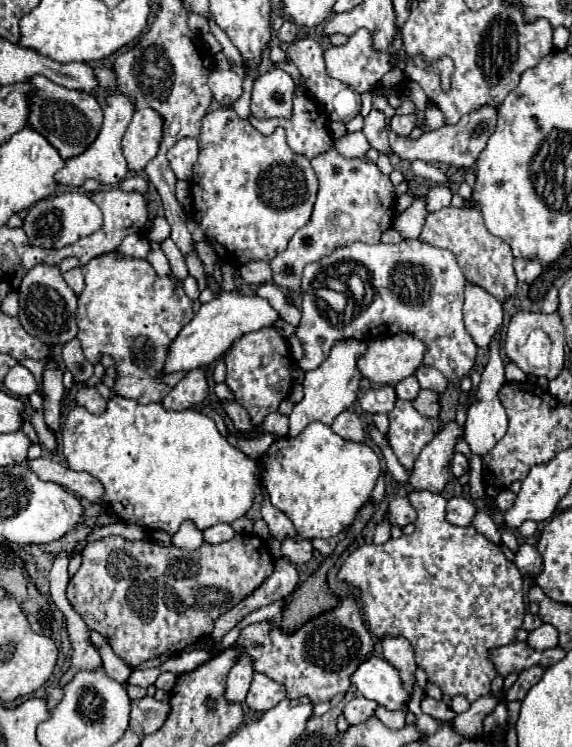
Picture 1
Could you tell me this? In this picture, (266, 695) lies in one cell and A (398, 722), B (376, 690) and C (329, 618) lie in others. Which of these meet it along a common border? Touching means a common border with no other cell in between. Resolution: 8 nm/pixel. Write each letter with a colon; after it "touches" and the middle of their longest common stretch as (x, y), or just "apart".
A: apart
B: apart
C: touches (274, 681)

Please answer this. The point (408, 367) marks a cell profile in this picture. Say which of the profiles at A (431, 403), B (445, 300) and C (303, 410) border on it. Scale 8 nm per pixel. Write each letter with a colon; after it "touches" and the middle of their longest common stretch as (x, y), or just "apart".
A: apart
B: touches (405, 333)
C: touches (357, 360)

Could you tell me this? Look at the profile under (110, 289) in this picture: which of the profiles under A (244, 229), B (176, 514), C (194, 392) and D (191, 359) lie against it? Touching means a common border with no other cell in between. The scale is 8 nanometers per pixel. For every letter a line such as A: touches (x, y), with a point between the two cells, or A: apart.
A: apart
B: touches (136, 399)
C: touches (166, 395)
D: touches (175, 337)

